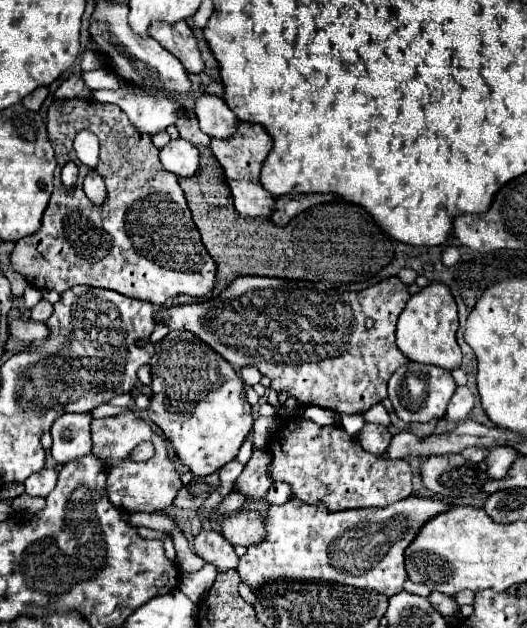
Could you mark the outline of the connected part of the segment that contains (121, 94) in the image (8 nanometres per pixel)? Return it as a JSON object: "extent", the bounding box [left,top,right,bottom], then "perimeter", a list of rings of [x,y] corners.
{"extent":[92,87,185,135],"perimeter":[[[120,87],[116,91],[92,89],[92,97],[98,103],[118,105],[140,133],[150,135],[174,125],[185,114],[184,107],[174,97],[166,97],[166,93],[150,93],[138,87]]]}

